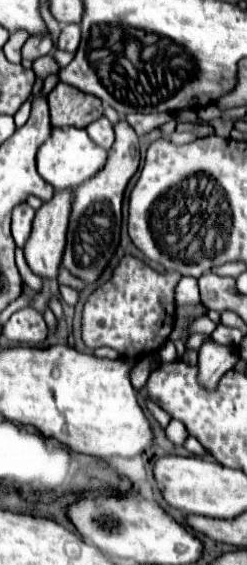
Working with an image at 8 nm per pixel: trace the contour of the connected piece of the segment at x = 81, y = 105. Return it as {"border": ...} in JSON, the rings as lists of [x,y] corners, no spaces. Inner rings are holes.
{"border":[[[57,83],[57,87],[49,93],[49,107],[51,123],[57,127],[75,125],[79,129],[85,129],[89,123],[103,117],[101,99],[83,93],[67,83]]]}

